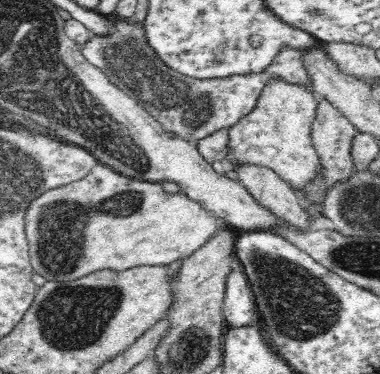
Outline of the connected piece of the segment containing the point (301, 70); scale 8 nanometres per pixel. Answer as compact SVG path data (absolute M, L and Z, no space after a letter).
M115 19L112 22L112 33L108 37L96 37L95 35L82 46L82 54L92 62L95 67L100 67L100 70L107 73L112 79L112 82L122 88L124 93L128 94L140 106L144 106L144 110L150 112L152 117L164 126L167 132L174 131L180 138L191 140L194 136L196 139L211 136L220 129L229 129L235 123L238 123L248 113L252 113L256 109L256 103L260 99L260 95L264 91L264 87L268 86L273 80L276 82L284 82L295 84L296 86L306 87L313 91L313 80L309 75L302 53L295 49L287 49L284 47L276 59L272 61L271 67L263 73L253 74L248 76L234 75L233 77L223 79L193 79L180 73L174 72L172 69L164 65L160 58L152 51L152 48L147 44L143 34L143 25L136 28L130 21L121 21Z

